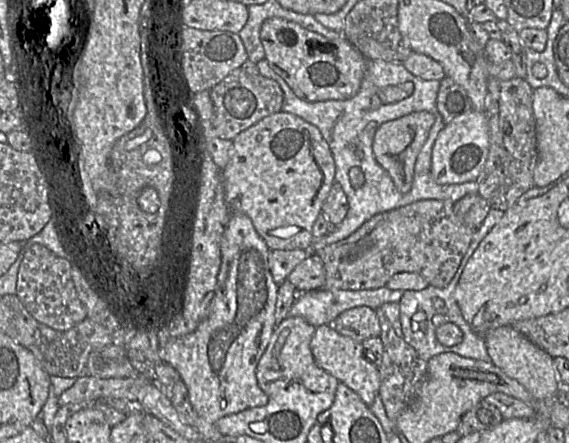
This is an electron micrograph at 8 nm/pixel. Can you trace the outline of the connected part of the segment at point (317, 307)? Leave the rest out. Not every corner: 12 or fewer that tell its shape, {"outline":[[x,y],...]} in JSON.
{"outline":[[402,290],[298,292],[288,316],[318,327],[350,308],[399,303]]}

